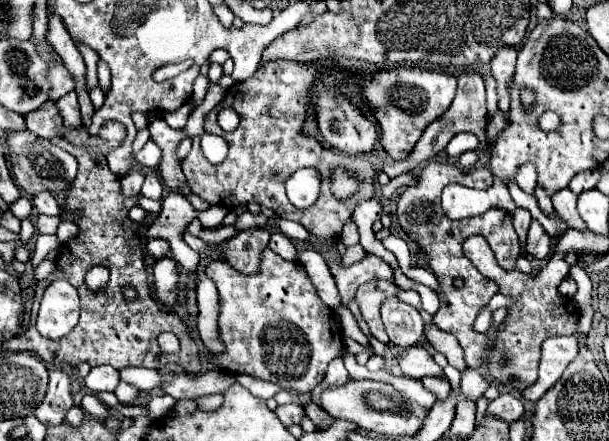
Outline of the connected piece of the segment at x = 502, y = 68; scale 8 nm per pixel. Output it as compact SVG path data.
M504 48L496 54L496 60L492 60L490 70L496 80L496 92L498 92L498 108L502 112L508 112L510 108L510 84L516 64L516 48Z

